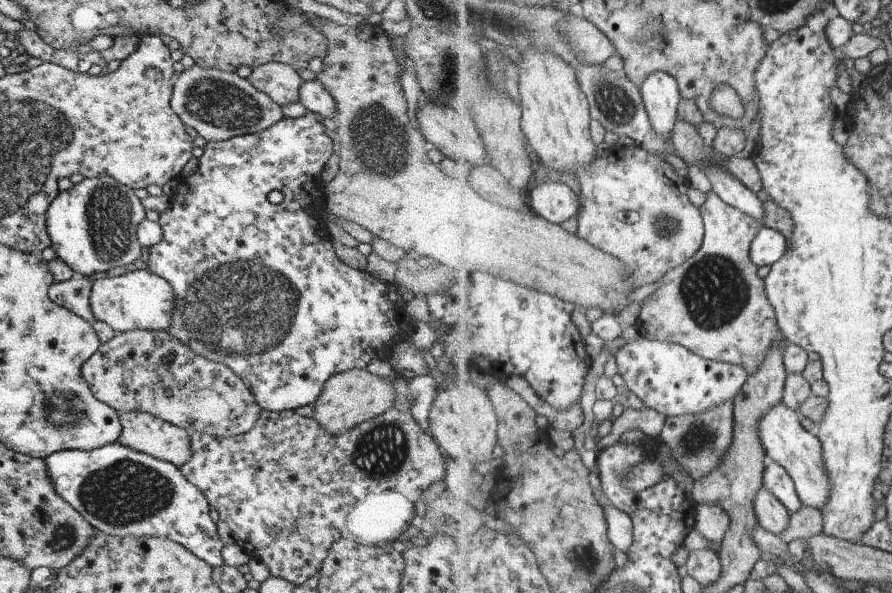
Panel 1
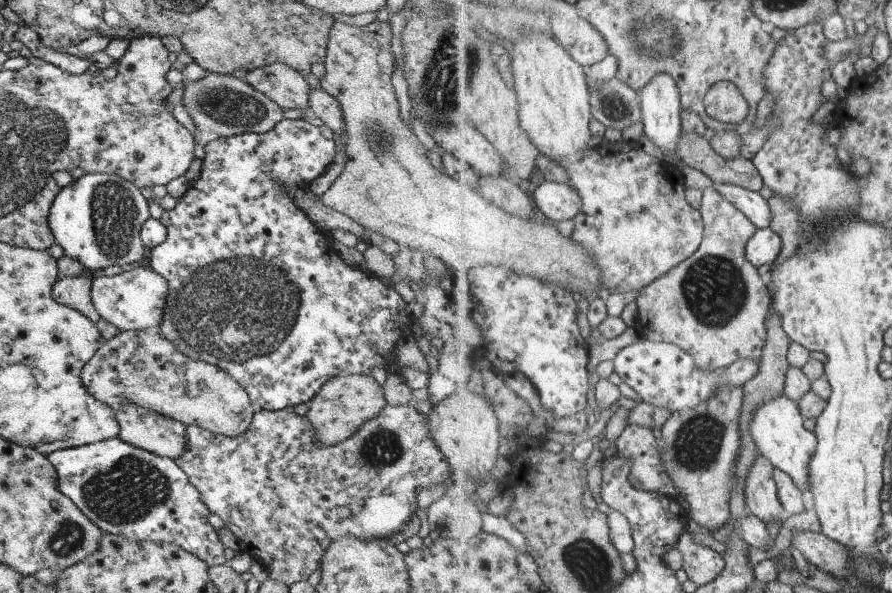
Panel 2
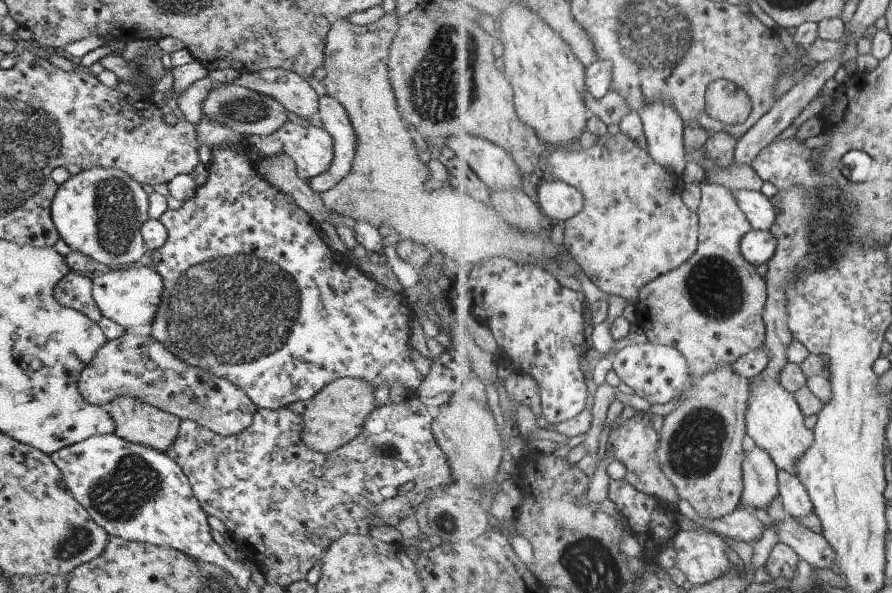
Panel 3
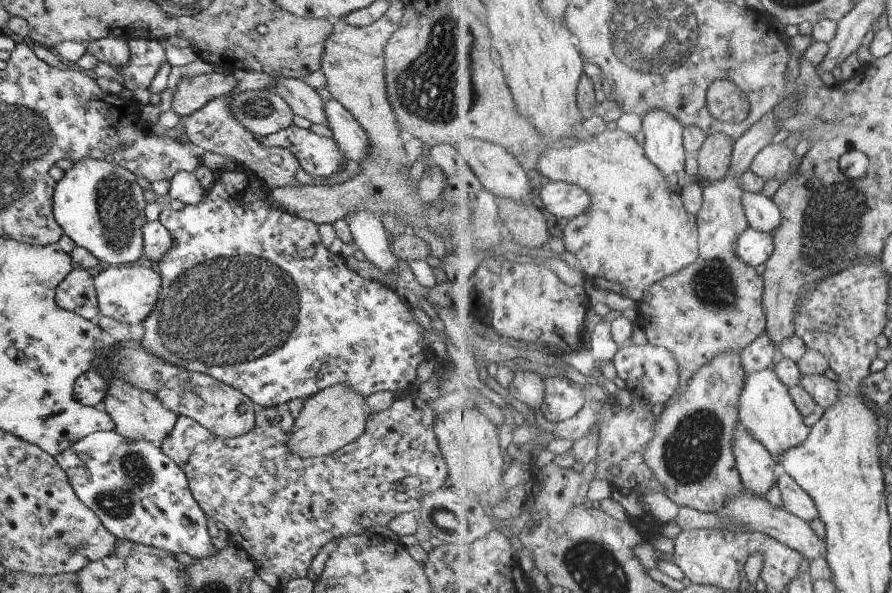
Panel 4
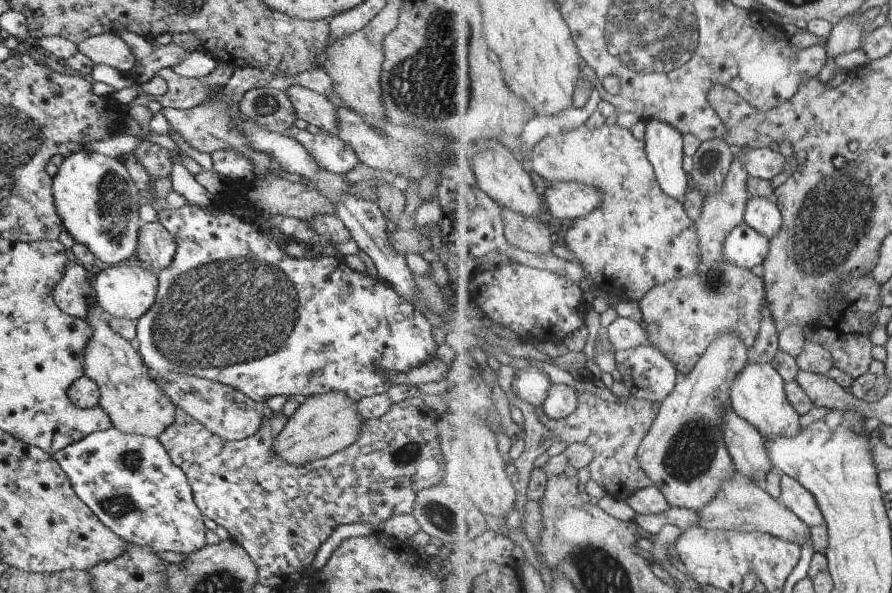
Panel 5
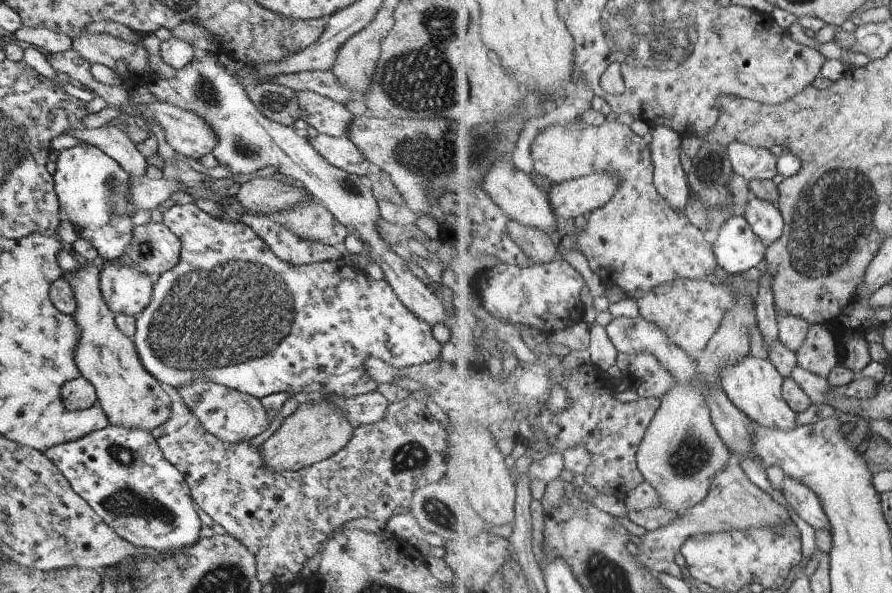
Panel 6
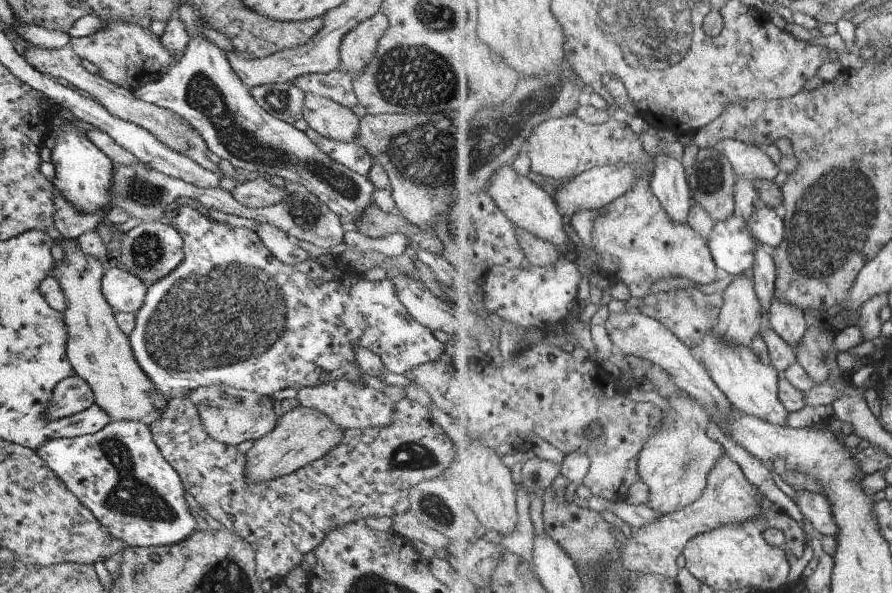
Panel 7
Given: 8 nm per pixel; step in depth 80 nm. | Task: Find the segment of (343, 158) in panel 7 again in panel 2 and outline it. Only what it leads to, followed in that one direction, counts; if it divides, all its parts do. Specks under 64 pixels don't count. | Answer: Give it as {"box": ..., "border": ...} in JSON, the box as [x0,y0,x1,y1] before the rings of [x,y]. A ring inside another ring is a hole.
{"box":[149,116,428,411],"border":[[[309,116],[300,119],[281,119],[271,130],[264,133],[243,133],[227,138],[209,141],[204,148],[204,158],[199,163],[198,176],[188,181],[187,188],[180,199],[176,200],[171,210],[164,210],[158,220],[166,230],[166,237],[161,244],[149,252],[149,268],[165,279],[168,293],[159,324],[159,336],[174,344],[182,355],[194,361],[203,361],[224,370],[248,394],[256,408],[278,411],[297,406],[311,400],[325,381],[337,375],[366,374],[375,367],[398,372],[404,378],[409,390],[425,390],[428,386],[428,373],[420,373],[408,368],[397,369],[392,350],[394,344],[409,335],[410,320],[404,316],[405,303],[395,293],[393,287],[383,285],[381,279],[355,267],[345,264],[331,245],[326,231],[318,229],[307,215],[293,204],[288,195],[293,187],[305,188],[314,178],[323,175],[334,159],[335,144],[332,130],[324,125],[311,125]]]}

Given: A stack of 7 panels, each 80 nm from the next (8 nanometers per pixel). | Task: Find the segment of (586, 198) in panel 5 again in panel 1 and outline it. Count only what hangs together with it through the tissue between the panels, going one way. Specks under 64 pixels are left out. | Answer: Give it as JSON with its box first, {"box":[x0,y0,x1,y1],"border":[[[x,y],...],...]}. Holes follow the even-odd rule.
{"box":[527,180,581,225],"border":[[[550,180],[538,184],[527,197],[528,209],[558,225],[579,214],[581,205],[580,197],[567,184]]]}

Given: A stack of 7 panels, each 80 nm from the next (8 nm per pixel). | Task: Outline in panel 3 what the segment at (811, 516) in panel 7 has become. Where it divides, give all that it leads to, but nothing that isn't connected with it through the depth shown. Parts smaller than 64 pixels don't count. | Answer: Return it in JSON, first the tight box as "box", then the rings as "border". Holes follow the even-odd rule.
{"box":[778,471,814,519],"border":[[[780,471],[778,482],[782,506],[788,516],[798,519],[814,512],[809,491],[797,475]]]}

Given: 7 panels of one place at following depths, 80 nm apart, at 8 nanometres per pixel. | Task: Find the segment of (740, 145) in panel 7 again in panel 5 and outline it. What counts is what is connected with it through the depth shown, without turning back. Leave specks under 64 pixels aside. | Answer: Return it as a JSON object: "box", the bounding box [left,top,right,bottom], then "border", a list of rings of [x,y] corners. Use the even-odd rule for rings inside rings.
{"box":[735,147,788,180],"border":[[[769,147],[742,152],[743,148],[735,148],[735,157],[741,157],[751,177],[768,180],[771,176],[781,174],[781,166],[787,164],[788,157],[775,152]]]}

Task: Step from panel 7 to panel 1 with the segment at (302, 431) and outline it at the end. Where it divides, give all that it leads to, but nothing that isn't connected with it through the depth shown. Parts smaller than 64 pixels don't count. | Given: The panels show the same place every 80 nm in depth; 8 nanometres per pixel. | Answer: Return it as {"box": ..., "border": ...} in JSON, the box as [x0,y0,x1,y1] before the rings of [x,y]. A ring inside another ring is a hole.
{"box":[311,368,396,435],"border":[[[366,368],[335,373],[324,382],[319,396],[313,403],[314,412],[311,418],[332,435],[341,434],[363,421],[375,418],[394,407],[396,392],[392,382],[395,377],[395,374],[391,374],[383,378],[370,373]]]}

